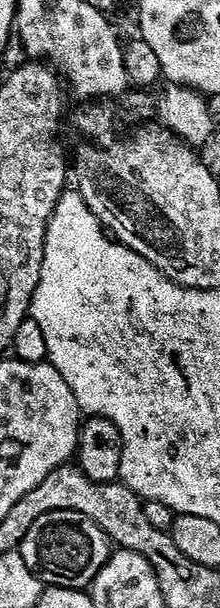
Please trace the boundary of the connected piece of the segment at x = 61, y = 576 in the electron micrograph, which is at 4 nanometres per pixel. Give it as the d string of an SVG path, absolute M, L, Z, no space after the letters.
M58 510L42 514L42 518L38 518L34 526L30 526L30 534L24 536L18 551L26 566L38 573L41 584L50 588L88 590L106 566L114 548L107 534L93 520L86 518L86 514Z

